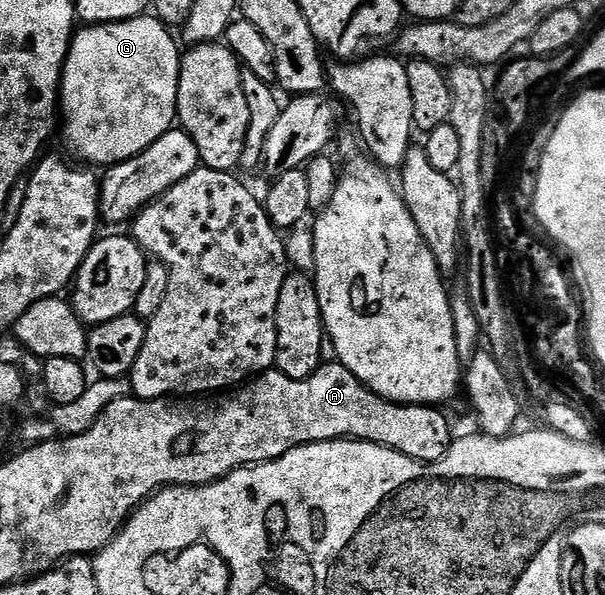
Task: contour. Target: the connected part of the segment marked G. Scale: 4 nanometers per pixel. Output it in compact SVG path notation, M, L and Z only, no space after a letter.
M153 16L129 18L123 22L90 24L70 39L70 51L62 67L60 87L60 122L66 146L77 161L91 167L109 168L118 162L140 156L144 148L156 144L160 136L175 129L178 116L178 81L180 80L179 43L171 31Z

